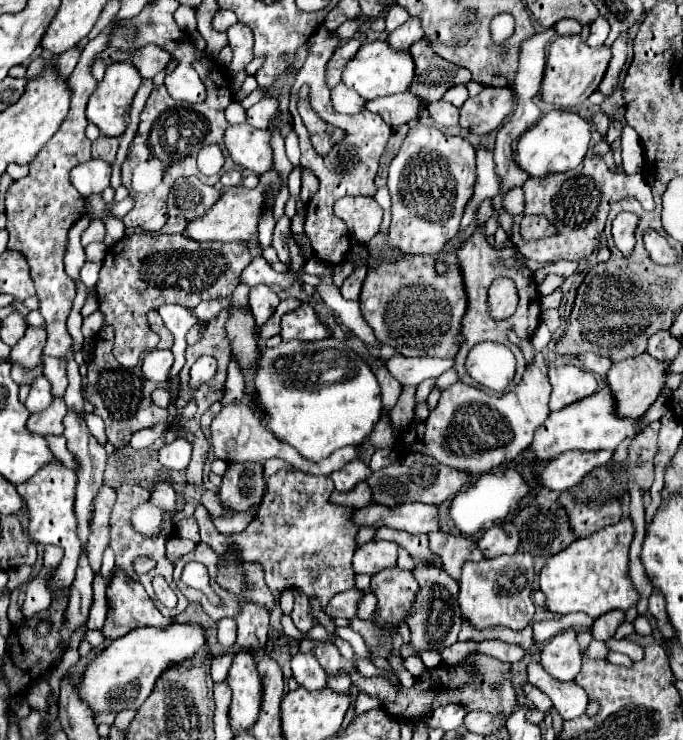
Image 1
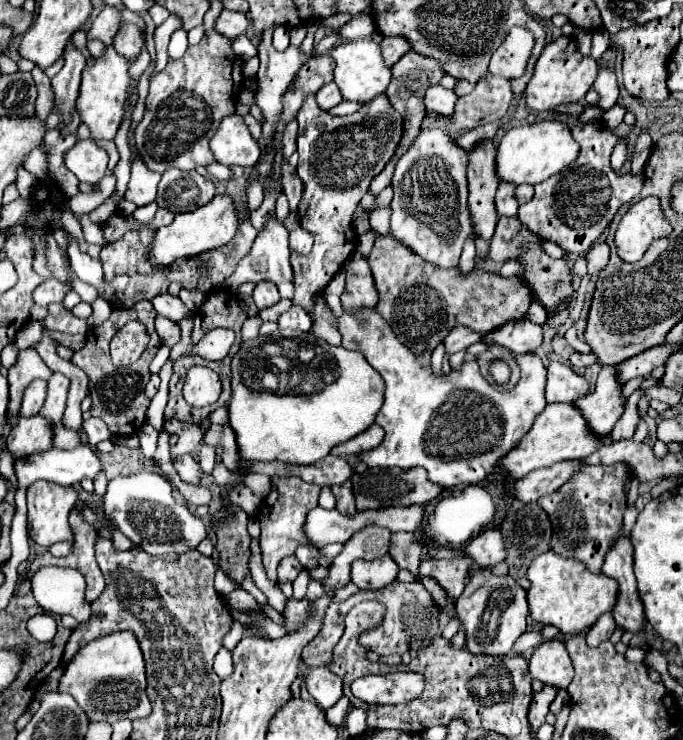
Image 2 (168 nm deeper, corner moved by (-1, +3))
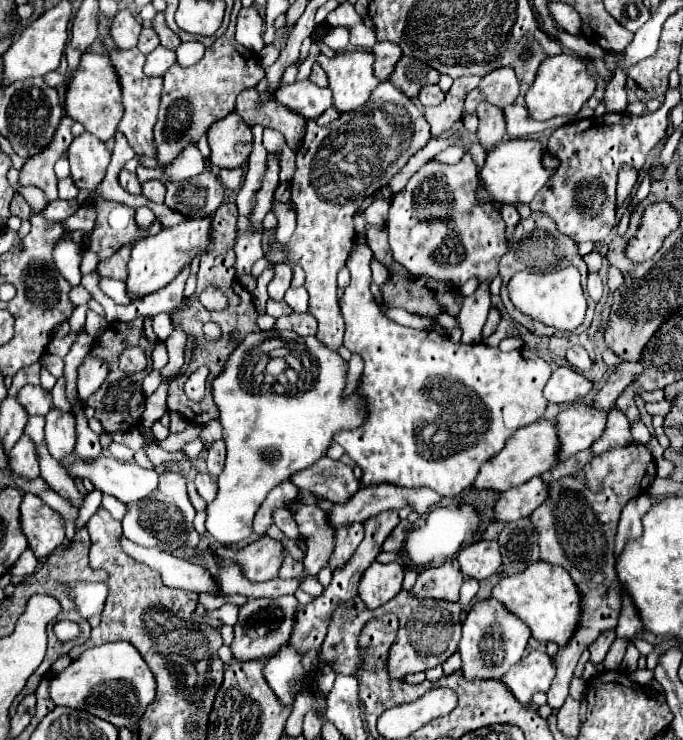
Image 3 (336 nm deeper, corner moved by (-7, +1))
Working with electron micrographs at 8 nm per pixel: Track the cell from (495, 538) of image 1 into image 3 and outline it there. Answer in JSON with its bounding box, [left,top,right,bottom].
[458,541,502,581]

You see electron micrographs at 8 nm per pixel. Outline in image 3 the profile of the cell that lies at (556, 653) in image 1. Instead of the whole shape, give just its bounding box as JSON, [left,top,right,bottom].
[500,651,556,703]

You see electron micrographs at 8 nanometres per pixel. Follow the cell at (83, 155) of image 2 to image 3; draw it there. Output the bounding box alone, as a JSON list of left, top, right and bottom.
[68,131,110,191]

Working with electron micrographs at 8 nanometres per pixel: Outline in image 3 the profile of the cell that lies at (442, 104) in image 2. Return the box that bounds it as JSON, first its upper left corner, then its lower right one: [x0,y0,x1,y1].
[418,85,444,107]

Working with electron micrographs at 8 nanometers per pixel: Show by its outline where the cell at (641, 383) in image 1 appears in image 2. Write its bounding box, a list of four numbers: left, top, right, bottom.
[574,365,628,435]

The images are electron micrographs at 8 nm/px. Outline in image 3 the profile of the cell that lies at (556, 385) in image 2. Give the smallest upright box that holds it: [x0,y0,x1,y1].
[544,367,592,403]

